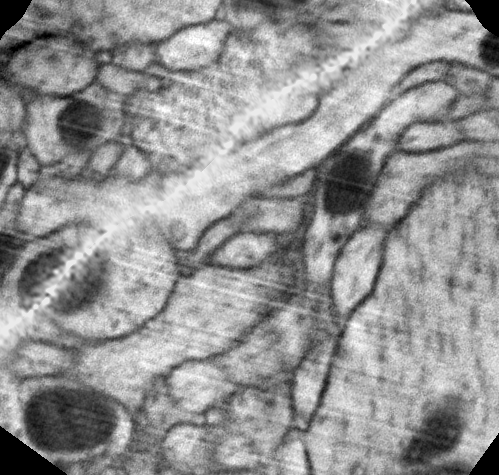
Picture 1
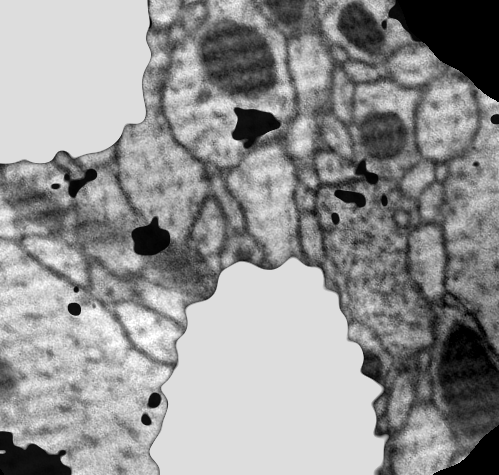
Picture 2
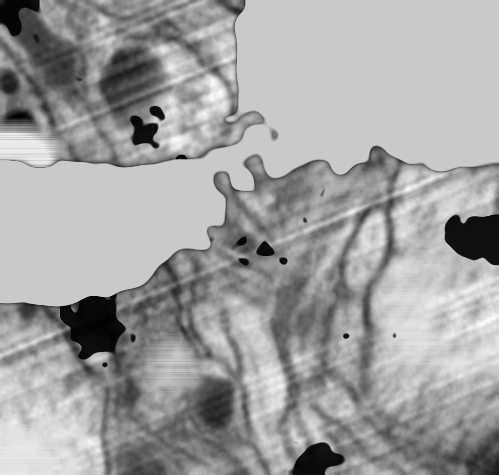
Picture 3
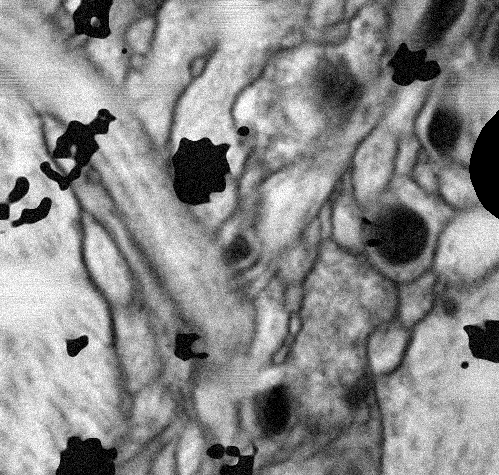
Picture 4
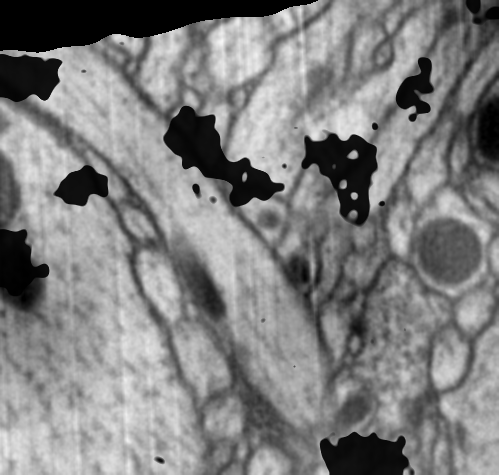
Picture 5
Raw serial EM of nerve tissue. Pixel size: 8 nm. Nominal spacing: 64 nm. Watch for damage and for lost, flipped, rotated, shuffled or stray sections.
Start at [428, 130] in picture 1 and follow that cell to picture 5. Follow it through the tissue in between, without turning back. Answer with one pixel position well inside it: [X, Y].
[224, 419]

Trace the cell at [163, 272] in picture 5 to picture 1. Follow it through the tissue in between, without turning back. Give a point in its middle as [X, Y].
[357, 264]

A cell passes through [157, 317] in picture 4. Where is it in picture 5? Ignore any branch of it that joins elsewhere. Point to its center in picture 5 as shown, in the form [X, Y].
[135, 221]

